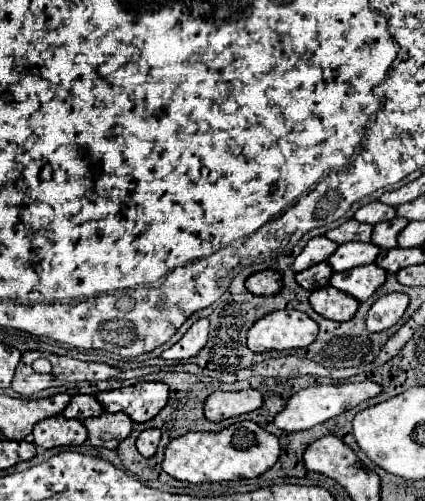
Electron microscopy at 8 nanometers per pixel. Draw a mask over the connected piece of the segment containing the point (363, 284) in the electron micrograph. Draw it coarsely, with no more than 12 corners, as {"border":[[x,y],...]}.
{"border":[[376,264],[336,272],[330,284],[364,302],[384,284]]}

